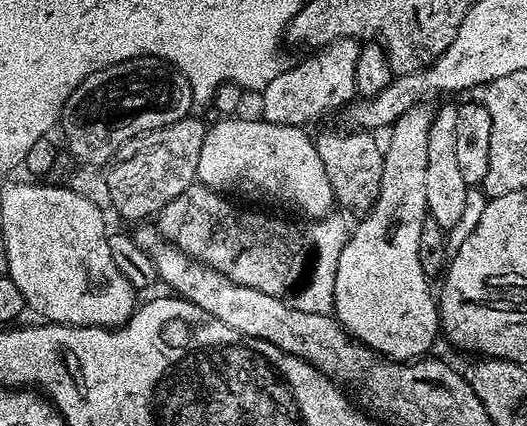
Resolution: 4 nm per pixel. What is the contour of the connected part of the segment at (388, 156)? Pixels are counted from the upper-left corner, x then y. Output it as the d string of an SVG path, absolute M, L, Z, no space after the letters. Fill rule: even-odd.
M418 104L407 108L407 112L403 112L403 116L399 116L399 120L393 123L389 138L383 146L385 159L383 160L383 180L379 184L379 196L375 200L373 207L364 215L365 218L361 223L352 227L346 246L343 248L342 255L339 256L338 271L335 272L335 292L334 306L332 313L338 322L353 335L358 338L365 346L370 346L372 350L378 354L393 359L394 362L412 362L418 358L426 357L430 353L429 350L436 340L437 334L439 338L439 327L441 324L441 315L439 313L439 302L435 297L435 290L431 287L431 279L423 272L423 264L419 264L419 232L423 228L423 220L427 217L427 142L429 133L431 132L431 124L433 123L434 107L429 104Z

